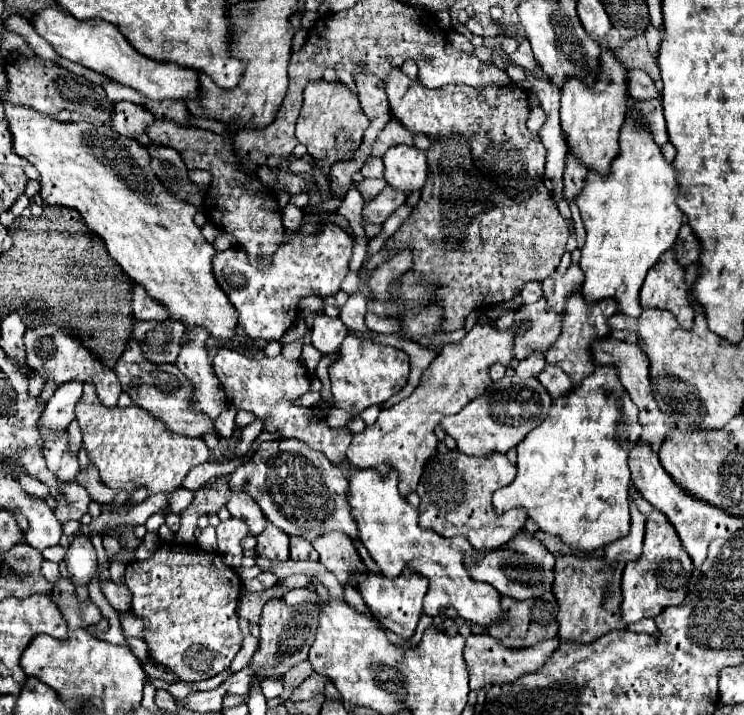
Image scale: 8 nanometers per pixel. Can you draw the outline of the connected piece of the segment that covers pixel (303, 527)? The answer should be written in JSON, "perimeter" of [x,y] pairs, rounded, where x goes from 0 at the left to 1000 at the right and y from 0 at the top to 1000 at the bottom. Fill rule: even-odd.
{"perimeter":[[[391,614],[391,634],[378,634],[375,617],[356,617],[351,628],[324,650],[324,656],[316,656],[316,662],[305,667],[308,684],[313,690],[335,690],[348,703],[356,723],[388,751],[423,757],[437,745],[458,743],[472,757],[483,754],[480,731],[469,706],[469,676],[458,653],[448,650],[429,631],[415,625],[410,625],[410,634],[405,631],[407,622],[399,614]],[[405,642],[410,642],[410,656],[402,653]]]}

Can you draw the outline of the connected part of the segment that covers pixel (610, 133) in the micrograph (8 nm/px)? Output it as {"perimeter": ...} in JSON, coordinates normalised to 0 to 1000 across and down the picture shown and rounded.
{"perimeter":[[[810,69],[810,94],[813,102],[802,119],[786,119],[773,110],[765,110],[754,124],[754,178],[759,194],[767,206],[767,214],[781,225],[784,234],[816,245],[824,222],[832,217],[832,180],[837,175],[840,141],[845,136],[840,116],[840,94]]]}

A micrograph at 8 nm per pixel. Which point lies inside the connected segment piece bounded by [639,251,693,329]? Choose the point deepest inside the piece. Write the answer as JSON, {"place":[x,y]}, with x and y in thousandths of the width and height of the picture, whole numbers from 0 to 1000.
{"place":[891,404]}

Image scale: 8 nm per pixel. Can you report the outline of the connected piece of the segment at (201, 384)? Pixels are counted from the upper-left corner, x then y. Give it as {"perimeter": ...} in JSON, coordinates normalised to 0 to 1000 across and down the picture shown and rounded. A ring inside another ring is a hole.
{"perimeter":[[[267,463],[251,483],[243,485],[243,494],[235,505],[241,519],[257,533],[262,569],[267,578],[276,578],[286,589],[294,583],[300,569],[305,566],[302,550],[297,550],[297,538],[284,516],[284,505],[278,497],[278,466]]]}

